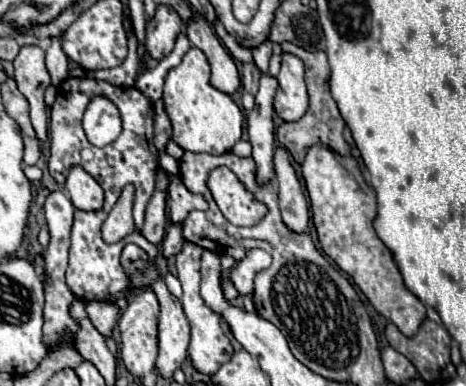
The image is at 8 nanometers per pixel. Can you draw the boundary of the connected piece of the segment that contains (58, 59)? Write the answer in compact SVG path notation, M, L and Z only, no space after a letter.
M56 38L56 42L52 42L46 50L46 68L50 72L52 86L58 86L62 80L68 78L68 58L60 46L60 38Z

